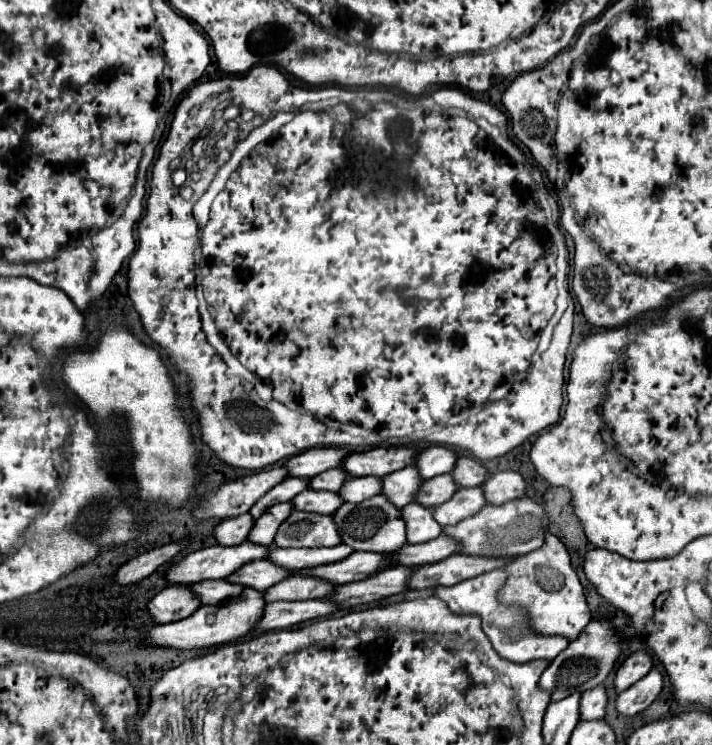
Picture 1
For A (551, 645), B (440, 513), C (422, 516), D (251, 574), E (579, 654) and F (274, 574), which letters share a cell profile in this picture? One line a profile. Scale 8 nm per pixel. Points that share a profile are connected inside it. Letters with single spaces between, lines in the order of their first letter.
A
B
C
D F
E

